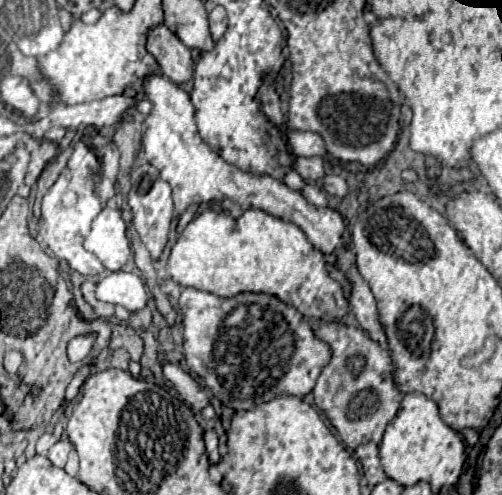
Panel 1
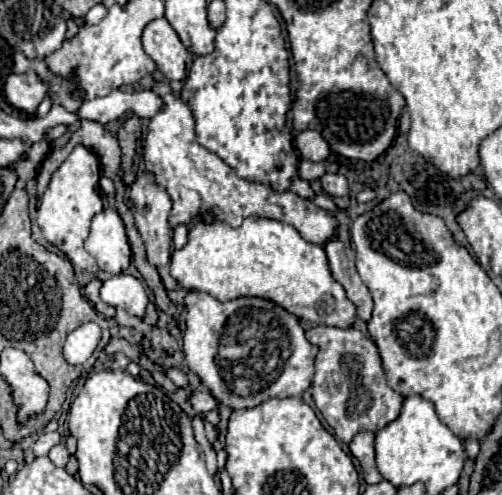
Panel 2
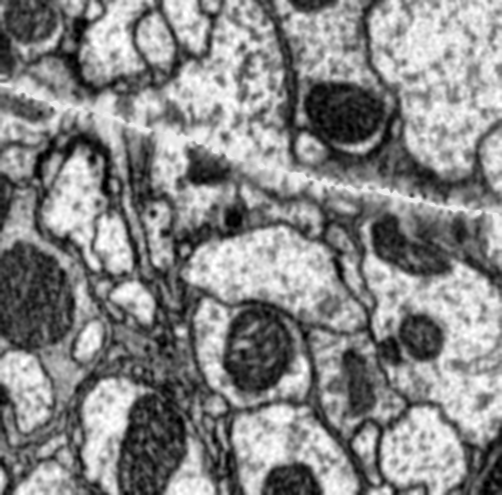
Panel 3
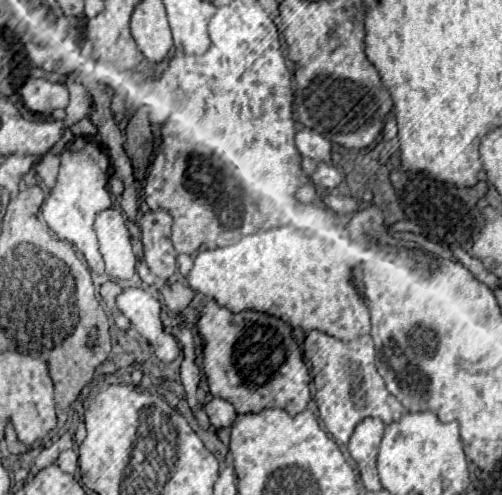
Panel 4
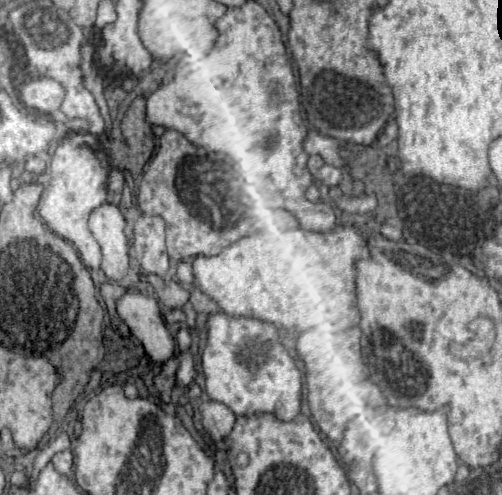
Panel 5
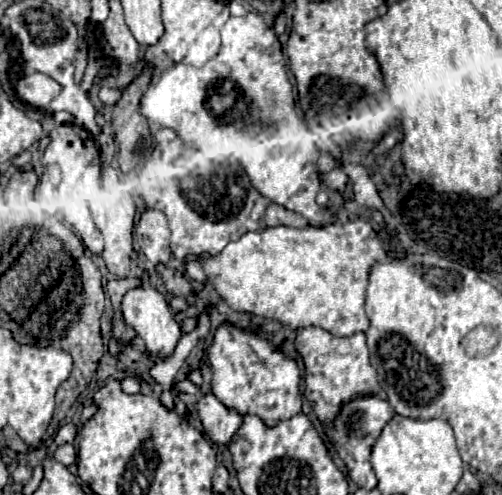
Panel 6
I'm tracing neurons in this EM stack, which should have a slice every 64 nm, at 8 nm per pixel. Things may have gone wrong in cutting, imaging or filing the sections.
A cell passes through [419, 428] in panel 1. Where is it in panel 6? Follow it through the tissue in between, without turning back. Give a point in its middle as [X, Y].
[418, 458]

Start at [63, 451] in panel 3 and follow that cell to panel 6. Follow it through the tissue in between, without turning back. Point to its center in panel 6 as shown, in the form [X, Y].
[65, 454]

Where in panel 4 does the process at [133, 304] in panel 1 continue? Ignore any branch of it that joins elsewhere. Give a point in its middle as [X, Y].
[146, 313]

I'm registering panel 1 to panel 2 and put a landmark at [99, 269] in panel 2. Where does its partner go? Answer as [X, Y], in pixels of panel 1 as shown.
[99, 269]

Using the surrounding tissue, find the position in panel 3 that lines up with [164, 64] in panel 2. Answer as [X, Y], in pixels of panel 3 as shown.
[158, 63]

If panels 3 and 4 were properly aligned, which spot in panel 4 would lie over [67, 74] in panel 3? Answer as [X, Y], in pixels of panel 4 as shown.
[82, 77]

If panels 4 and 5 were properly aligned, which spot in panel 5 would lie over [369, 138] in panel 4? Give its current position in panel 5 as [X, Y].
[373, 138]

